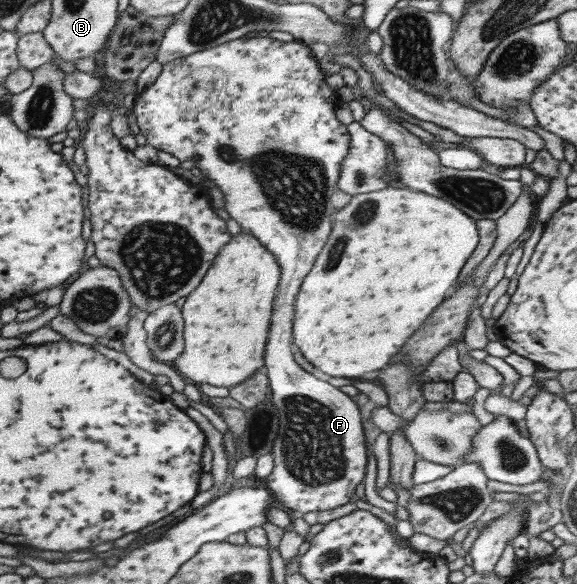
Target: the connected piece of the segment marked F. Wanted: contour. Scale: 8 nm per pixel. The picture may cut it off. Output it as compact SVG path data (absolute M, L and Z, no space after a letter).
M240 37L236 40L219 44L214 48L207 48L203 51L192 53L191 55L176 59L172 62L167 62L154 84L146 88L143 92L138 94L138 97L133 104L133 113L136 116L139 129L146 138L147 144L152 145L157 150L164 150L169 152L172 156L176 156L178 160L192 160L195 162L195 167L204 172L204 176L210 178L215 186L220 188L225 198L226 212L234 219L242 229L250 232L251 236L257 240L268 250L278 264L280 264L281 279L280 290L277 290L276 306L274 308L274 316L272 316L272 328L270 328L270 342L266 346L265 366L267 377L269 378L270 392L272 392L273 405L277 410L278 431L275 434L274 440L269 444L270 452L274 459L274 468L272 472L263 480L264 485L274 495L274 499L278 504L282 504L284 508L290 510L298 510L298 512L314 512L322 510L332 510L340 506L345 506L351 503L352 497L355 496L355 490L358 484L364 481L365 468L367 464L367 449L365 443L363 423L363 410L356 404L355 398L346 395L338 387L330 385L328 381L316 378L312 373L305 372L294 361L292 354L293 330L292 324L294 320L294 296L298 294L298 286L302 284L304 276L310 272L318 252L322 250L322 246L326 244L326 236L332 232L332 214L336 212L334 206L330 206L330 198L334 192L335 186L339 179L342 159L348 154L350 135L347 131L347 126L340 123L336 119L336 109L340 105L339 92L334 90L328 83L326 83L326 74L322 72L319 65L319 60L307 49L307 45L296 40L291 42L282 42L271 37Z

